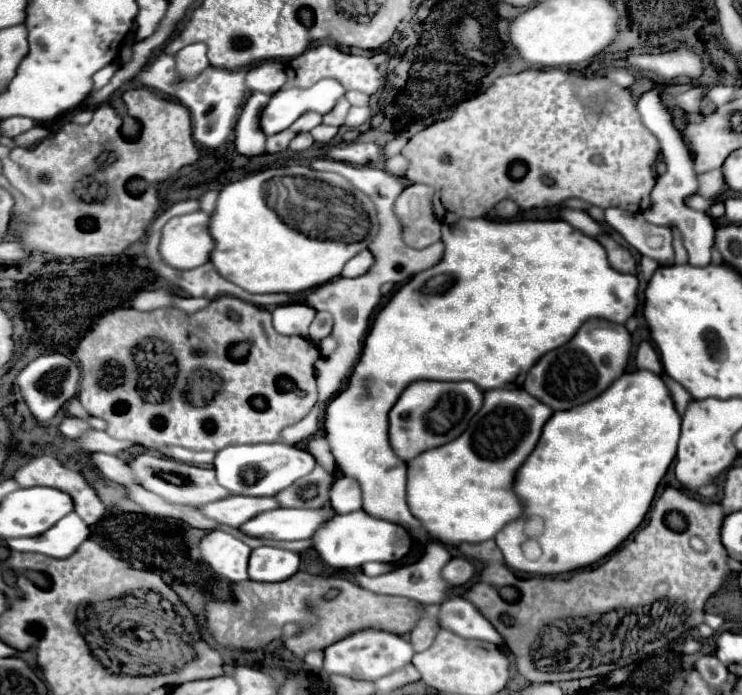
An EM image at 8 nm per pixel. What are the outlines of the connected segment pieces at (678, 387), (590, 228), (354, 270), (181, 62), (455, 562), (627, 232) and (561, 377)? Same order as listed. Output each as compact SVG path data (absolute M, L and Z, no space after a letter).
M665 373L661 375L661 379L663 379L663 383L665 383L665 385L667 385L667 389L669 389L669 395L671 395L673 403L675 403L677 413L679 413L679 415L683 415L683 413L685 413L685 409L687 409L687 405L693 401L693 397L689 397L689 391L687 391L681 383L677 383L677 381L669 379Z
M565 209L565 211L561 211L561 219L565 219L567 223L571 223L573 227L577 227L579 231L583 231L585 235L589 235L589 237L599 237L601 233L603 233L603 229L601 229L601 225L599 223L595 223L585 211L577 211L577 209Z
M363 249L361 253L357 253L357 257L353 257L349 261L349 265L345 265L341 275L343 277L359 277L361 273L367 273L371 269L371 265L373 265L373 255L367 249Z
M205 43L187 45L175 55L175 71L177 71L177 77L181 77L181 81L197 77L207 67L209 67L209 59L207 59Z
M455 557L451 559L445 569L441 569L441 577L445 577L445 581L449 581L449 585L463 585L473 577L473 565L465 559L465 557Z
M617 207L605 209L605 219L641 255L655 259L659 265L673 265L673 233L669 227L653 225L641 213L629 213Z
M591 319L587 323L583 323L579 327L579 333L573 335L573 339L569 343L565 343L559 349L549 351L547 355L543 355L527 373L527 379L523 383L525 391L533 397L537 397L541 403L549 405L553 411L559 409L571 409L579 403L591 401L597 395L601 395L617 377L621 377L625 373L627 361L629 361L629 353L631 353L631 335L623 325L613 325L611 321L605 319Z

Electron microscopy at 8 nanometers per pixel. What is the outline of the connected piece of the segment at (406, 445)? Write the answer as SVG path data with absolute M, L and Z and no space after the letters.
M415 381L401 393L389 411L389 443L399 459L411 461L427 449L435 449L457 439L467 429L471 417L481 409L481 405L483 393L471 381Z

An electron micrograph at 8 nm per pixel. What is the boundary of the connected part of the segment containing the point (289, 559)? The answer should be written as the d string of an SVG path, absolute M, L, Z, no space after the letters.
M259 545L251 551L249 557L249 577L253 581L285 581L295 575L299 569L299 553L273 547Z

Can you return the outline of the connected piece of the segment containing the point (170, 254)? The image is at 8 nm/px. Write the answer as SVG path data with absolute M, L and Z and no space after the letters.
M195 211L165 223L159 243L161 259L175 269L193 269L209 261L213 239L207 231L209 215Z

